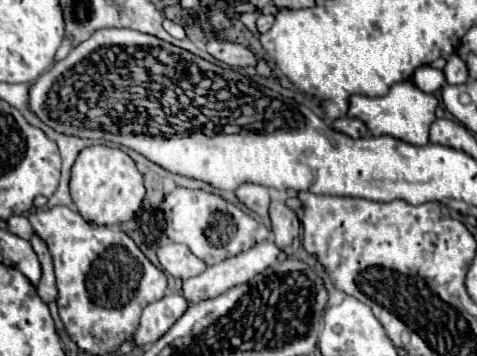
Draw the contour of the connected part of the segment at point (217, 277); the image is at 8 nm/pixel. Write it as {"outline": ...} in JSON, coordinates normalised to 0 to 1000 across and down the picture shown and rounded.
{"outline":[[[549,677],[549,683],[537,683],[528,699],[512,705],[512,711],[499,711],[491,722],[478,722],[470,728],[465,739],[457,744],[444,744],[436,750],[423,772],[411,772],[411,778],[398,778],[390,789],[382,789],[382,829],[403,846],[403,851],[419,851],[423,840],[444,840],[444,834],[457,834],[465,823],[474,823],[482,806],[491,801],[503,801],[503,795],[516,795],[520,784],[528,784],[532,772],[549,767],[558,750],[574,744],[579,728],[587,716],[587,699],[579,694],[574,677]]]}

